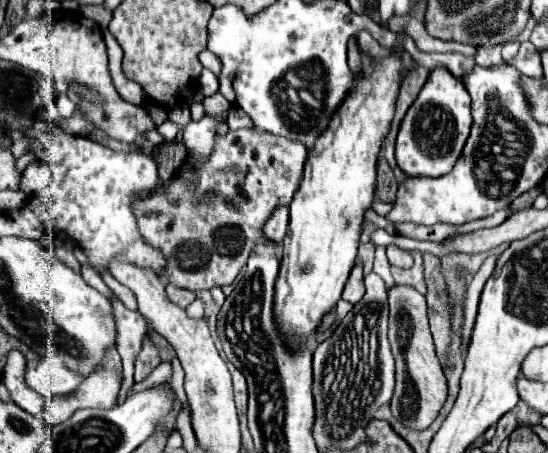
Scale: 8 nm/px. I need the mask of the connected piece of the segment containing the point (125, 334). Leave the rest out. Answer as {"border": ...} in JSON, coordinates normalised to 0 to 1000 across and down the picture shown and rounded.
{"border":[[[204,651],[197,656],[208,682],[208,704],[212,704],[212,770],[223,788],[224,848],[215,874],[215,894],[230,883],[230,868],[245,843],[245,788],[255,775],[259,744],[266,740],[266,713],[263,700],[252,687],[237,687],[223,673],[223,664]]]}

